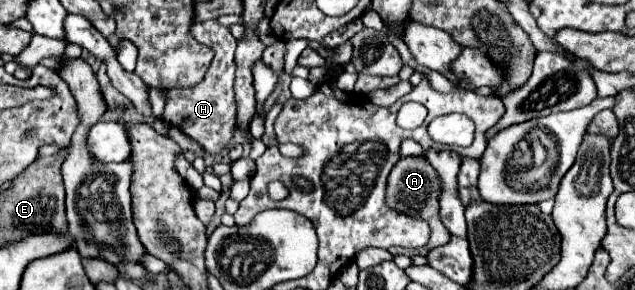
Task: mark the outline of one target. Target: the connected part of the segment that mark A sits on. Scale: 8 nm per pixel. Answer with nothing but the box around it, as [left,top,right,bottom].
[387,157,451,255]

